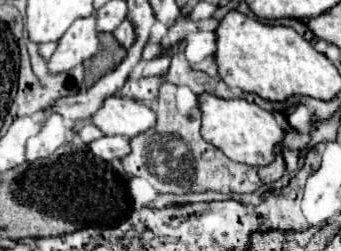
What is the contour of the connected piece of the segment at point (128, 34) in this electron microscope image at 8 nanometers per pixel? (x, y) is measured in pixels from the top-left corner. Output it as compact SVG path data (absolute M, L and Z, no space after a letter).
M125 20L123 24L119 24L119 28L113 34L115 34L115 38L119 40L119 44L123 48L131 48L131 44L135 42L135 26L129 20Z

